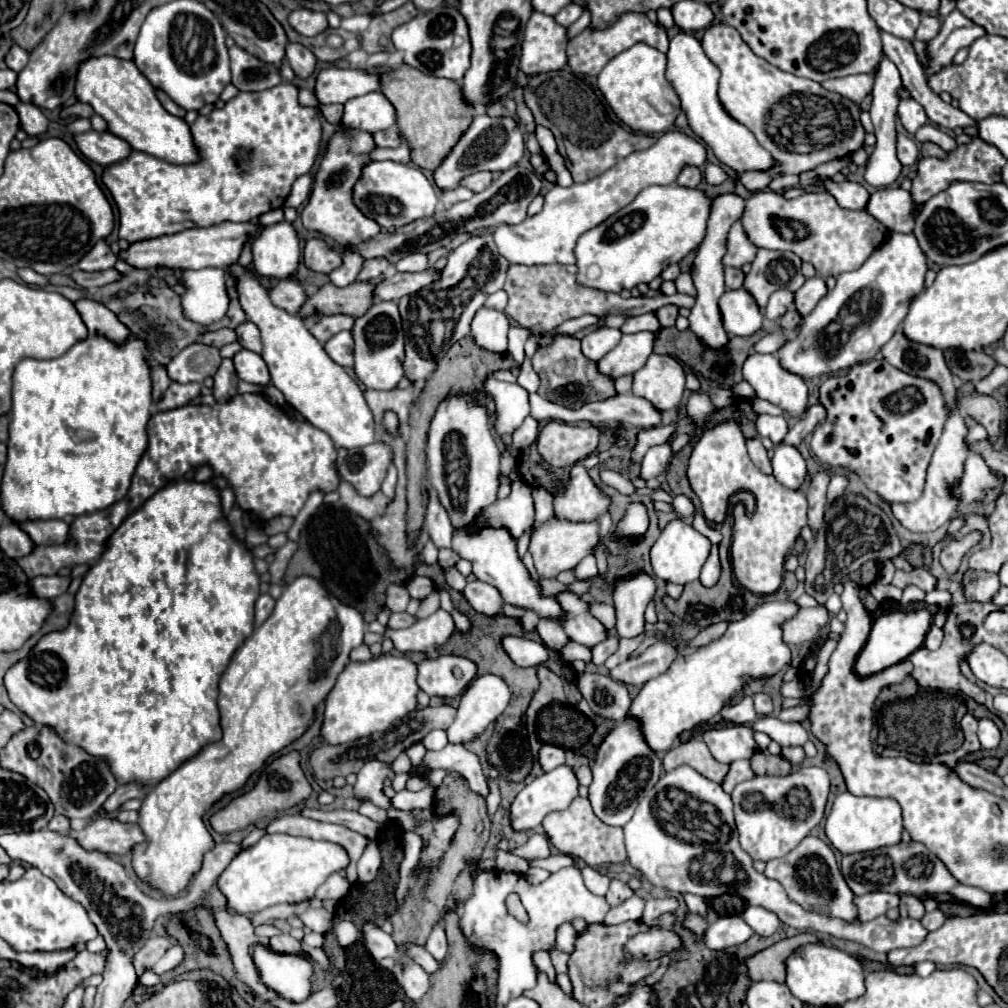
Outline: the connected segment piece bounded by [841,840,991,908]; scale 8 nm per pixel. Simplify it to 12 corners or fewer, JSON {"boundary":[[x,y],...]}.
{"boundary":[[919,842],[849,854],[853,894],[931,898],[947,892],[975,908],[991,896],[957,882]]}

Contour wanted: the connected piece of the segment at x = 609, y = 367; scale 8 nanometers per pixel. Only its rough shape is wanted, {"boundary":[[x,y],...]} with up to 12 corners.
{"boundary":[[653,332],[625,334],[597,362],[617,380],[635,374],[653,352]]}

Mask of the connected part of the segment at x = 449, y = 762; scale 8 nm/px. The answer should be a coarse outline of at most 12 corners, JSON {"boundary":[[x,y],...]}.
{"boundary":[[465,744],[427,752],[423,766],[455,770],[489,794],[483,764]]}

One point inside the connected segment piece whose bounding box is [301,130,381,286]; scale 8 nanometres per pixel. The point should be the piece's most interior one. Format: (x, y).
(330, 211)

